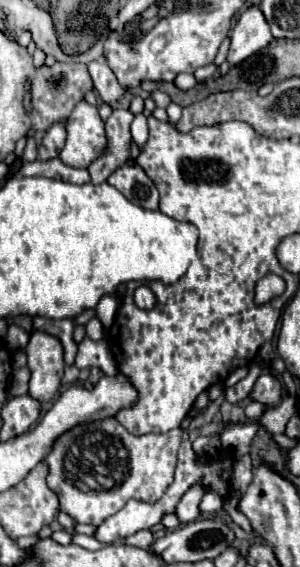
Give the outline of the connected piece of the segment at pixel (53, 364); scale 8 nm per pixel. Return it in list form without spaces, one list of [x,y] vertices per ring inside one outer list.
[[[34,330],[30,342],[26,344],[28,368],[30,368],[30,390],[28,394],[38,402],[48,402],[60,388],[64,374],[62,344],[46,332]]]

